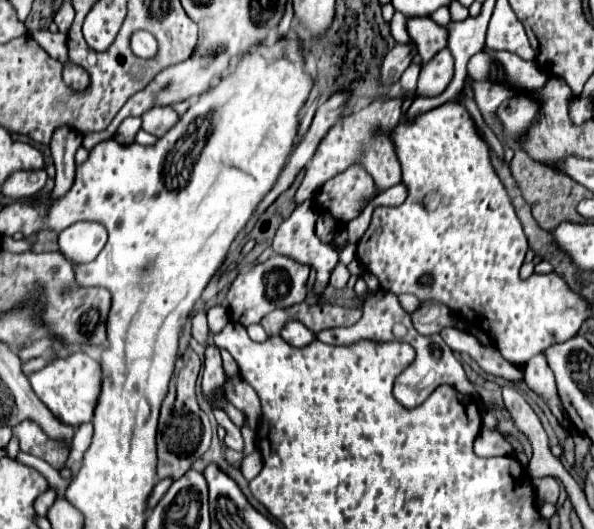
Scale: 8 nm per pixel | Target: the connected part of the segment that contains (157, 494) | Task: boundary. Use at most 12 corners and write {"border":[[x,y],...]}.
{"border":[[169,478],[161,480],[149,497],[148,509],[152,510],[172,484]]}

